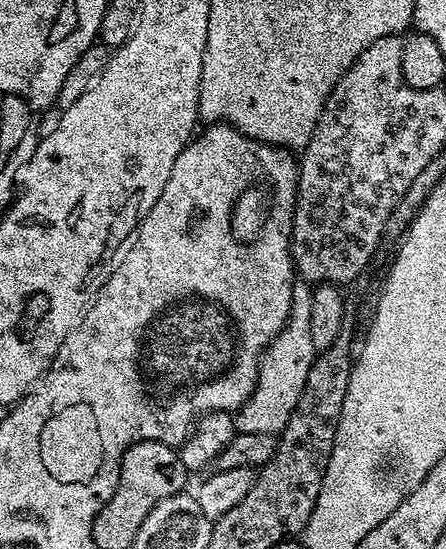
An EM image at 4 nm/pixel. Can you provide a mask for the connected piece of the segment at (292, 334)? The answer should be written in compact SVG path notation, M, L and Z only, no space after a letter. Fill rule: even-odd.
M306 282L296 283L291 303L291 317L287 319L287 324L279 335L263 351L253 394L243 407L234 413L235 426L239 432L275 436L282 433L289 418L295 413L297 402L301 398L301 390L305 386L305 378L317 355L309 331L309 314L313 314L312 291L312 285Z

